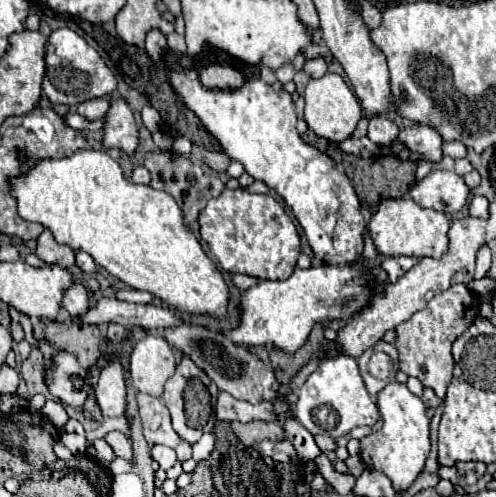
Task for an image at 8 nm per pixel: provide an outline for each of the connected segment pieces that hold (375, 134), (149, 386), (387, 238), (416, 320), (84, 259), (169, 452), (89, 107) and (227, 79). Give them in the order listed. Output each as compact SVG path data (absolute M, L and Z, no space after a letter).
M373 116L369 120L369 128L367 128L367 136L371 142L375 142L377 146L389 146L399 134L399 128L393 120L385 118L385 116Z
M143 336L131 352L131 384L145 394L161 396L165 380L175 372L175 356L163 336Z
M411 196L399 198L399 200L381 200L377 212L371 216L369 224L367 224L369 236L373 238L373 244L377 248L379 254L383 256L417 256L417 258L425 258L425 256L441 256L441 252L445 252L449 238L447 238L447 230L449 230L449 220L445 218L443 212L437 210L427 210L421 208Z
M453 284L449 290L433 296L427 308L415 312L413 318L395 328L397 330L395 348L399 352L399 368L407 376L419 378L423 386L433 388L439 398L445 398L449 380L453 378L451 344L459 334L463 334L473 324L473 320L477 318L477 310L479 310L477 296L471 294L465 288L465 284Z
M77 252L75 254L75 264L83 270L83 272L97 272L97 264L95 264L95 260L87 254L87 252Z
M155 444L155 446L151 448L151 458L153 458L163 470L169 470L171 466L177 464L175 450L169 448L169 446L161 446L161 444Z
M93 98L93 100L87 100L87 102L77 106L77 114L81 114L89 122L103 118L107 110L109 110L109 100L107 98Z
M209 64L207 68L203 68L199 78L201 84L211 90L235 90L241 88L245 82L245 78L237 70L219 64Z

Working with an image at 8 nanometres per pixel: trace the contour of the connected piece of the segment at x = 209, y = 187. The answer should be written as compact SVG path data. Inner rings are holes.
M175 152L147 154L145 168L151 172L151 186L155 190L163 190L163 192L167 192L167 194L173 196L173 200L183 210L185 224L189 224L189 226L197 220L197 214L205 208L207 200L217 198L223 192L223 188L225 188L225 184L217 176L207 174L201 166L193 164L187 156L181 156L181 154L175 154Z

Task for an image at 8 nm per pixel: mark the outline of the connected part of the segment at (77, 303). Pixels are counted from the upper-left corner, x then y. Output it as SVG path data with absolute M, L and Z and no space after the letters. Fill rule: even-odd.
M73 284L73 288L69 288L69 292L65 292L65 300L63 300L63 308L73 316L79 318L89 310L89 294L83 288L83 284Z

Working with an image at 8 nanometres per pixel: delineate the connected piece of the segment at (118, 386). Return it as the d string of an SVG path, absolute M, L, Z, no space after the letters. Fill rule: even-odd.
M113 362L101 370L97 384L97 402L105 416L117 418L125 412L125 380L119 362Z

